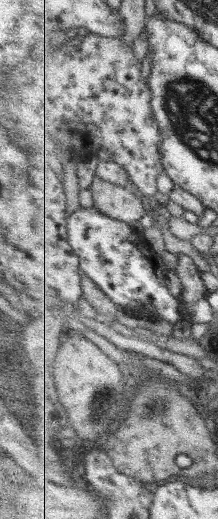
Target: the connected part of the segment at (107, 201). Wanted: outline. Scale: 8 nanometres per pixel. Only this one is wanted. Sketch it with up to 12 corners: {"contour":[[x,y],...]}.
{"contour":[[96,178],[94,207],[121,222],[146,215],[135,187]]}

